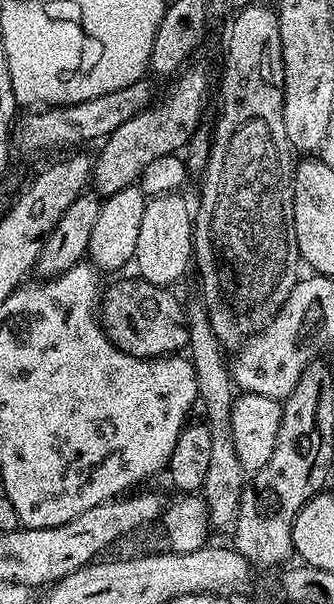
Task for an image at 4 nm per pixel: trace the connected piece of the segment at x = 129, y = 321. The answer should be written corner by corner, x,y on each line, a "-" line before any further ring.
140,278
117,280
110,288
108,285
99,319
111,343
140,360
184,353
189,346
187,312
169,292
168,287

